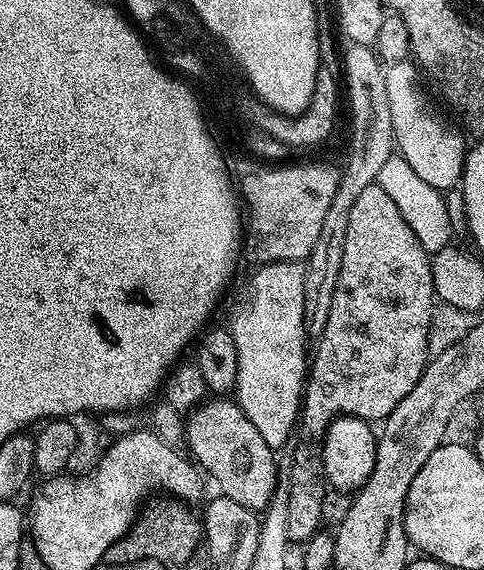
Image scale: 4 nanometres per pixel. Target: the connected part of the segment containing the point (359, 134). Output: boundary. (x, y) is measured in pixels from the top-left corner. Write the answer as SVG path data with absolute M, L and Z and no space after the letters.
M384 65L377 70L343 70L345 98L349 100L353 130L349 136L349 152L347 162L342 167L335 198L323 221L323 226L307 259L307 274L305 284L304 322L308 335L312 339L320 339L326 328L327 316L330 314L331 298L334 296L335 282L343 260L343 245L347 234L348 219L351 207L367 186L376 183L377 176L387 158L394 155L396 136L391 122L391 108L387 95L386 74Z

